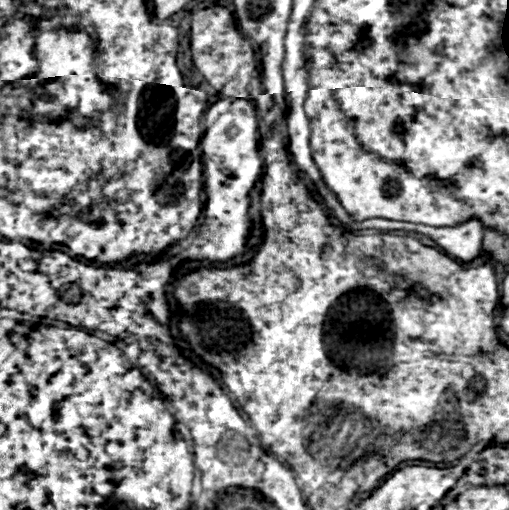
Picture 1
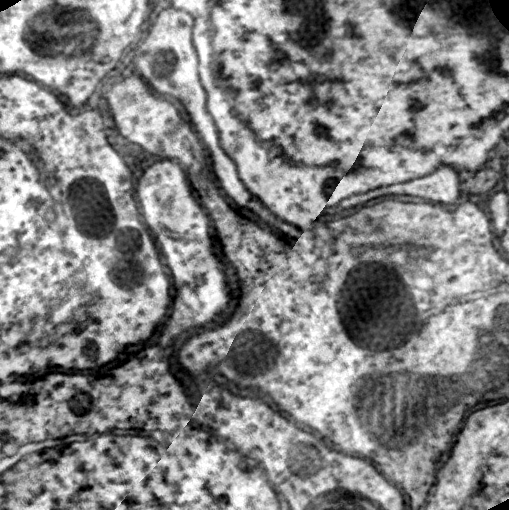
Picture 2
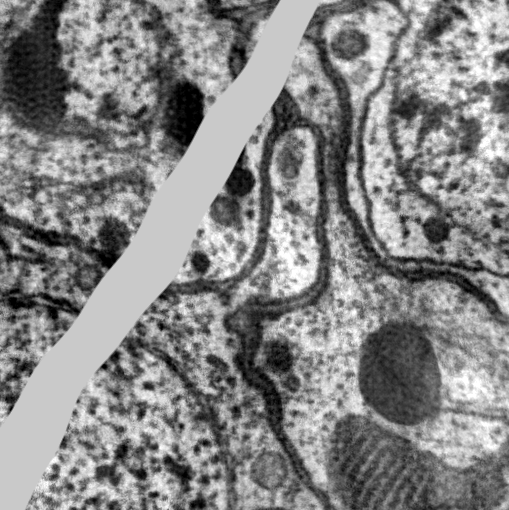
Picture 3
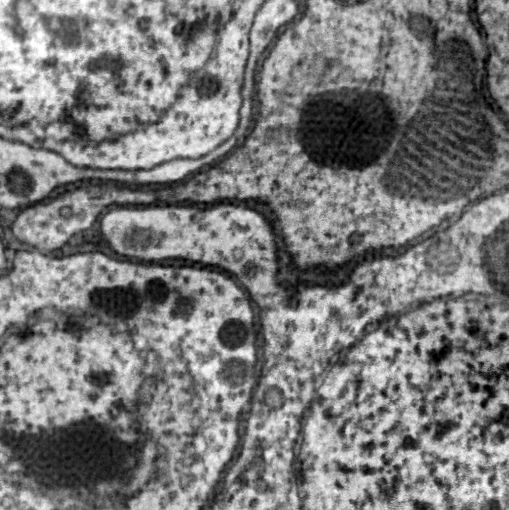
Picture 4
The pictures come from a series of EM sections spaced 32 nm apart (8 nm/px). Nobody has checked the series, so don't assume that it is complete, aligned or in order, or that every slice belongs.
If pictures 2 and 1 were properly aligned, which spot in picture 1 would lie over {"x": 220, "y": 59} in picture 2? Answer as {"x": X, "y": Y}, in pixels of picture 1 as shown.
{"x": 311, "y": 25}

